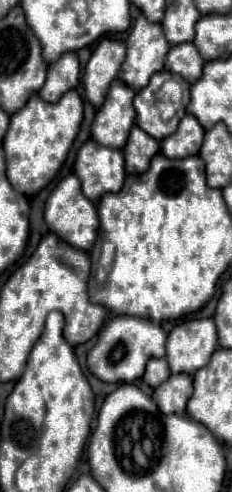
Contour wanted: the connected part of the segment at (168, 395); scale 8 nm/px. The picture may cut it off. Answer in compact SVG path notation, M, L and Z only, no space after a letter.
M171 374L167 382L155 388L153 400L163 414L185 414L187 400L193 394L193 378L189 374Z

